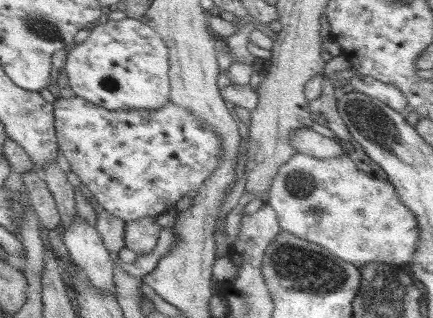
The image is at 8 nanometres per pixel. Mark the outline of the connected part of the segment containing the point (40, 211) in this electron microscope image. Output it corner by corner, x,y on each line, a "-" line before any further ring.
36,170
21,174
28,199
37,213
39,222
46,229
53,229
60,223
60,214
54,198

